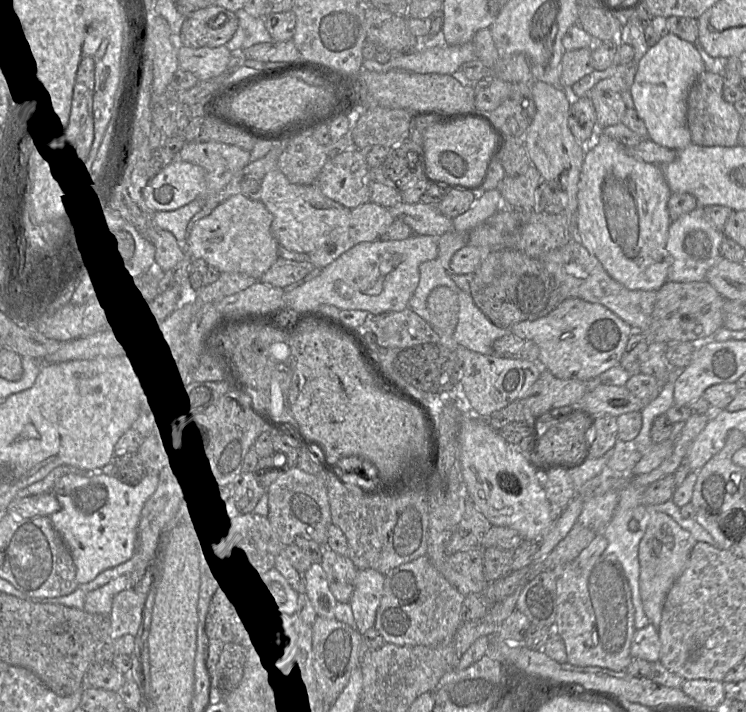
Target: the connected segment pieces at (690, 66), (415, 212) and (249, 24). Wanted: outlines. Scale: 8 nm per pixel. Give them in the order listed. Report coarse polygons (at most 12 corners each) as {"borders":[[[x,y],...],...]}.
{"borders":[[[669,33],[637,63],[629,92],[649,139],[692,143],[687,98],[705,64]],[[400,202],[388,211],[413,234],[438,236],[452,219],[436,205]],[[244,9],[235,14],[238,28],[225,44],[233,54],[274,41],[263,18]]]}

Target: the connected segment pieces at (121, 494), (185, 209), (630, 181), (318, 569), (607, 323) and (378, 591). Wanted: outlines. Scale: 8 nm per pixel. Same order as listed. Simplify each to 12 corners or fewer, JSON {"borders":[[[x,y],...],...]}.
{"borders":[[[158,471],[59,478],[50,520],[79,585],[136,552]],[[204,195],[177,210],[155,212],[154,221],[184,246],[187,225]],[[597,133],[575,235],[629,290],[668,282],[662,166]],[[320,563],[303,575],[305,594],[319,617],[335,618],[337,601]],[[568,298],[509,332],[559,379],[619,365],[634,330]],[[358,570],[349,600],[357,630],[373,628],[384,574]]]}

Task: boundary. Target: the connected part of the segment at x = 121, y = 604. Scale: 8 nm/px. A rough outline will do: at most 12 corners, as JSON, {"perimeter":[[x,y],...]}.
{"perimeter":[[132,588],[114,596],[110,640],[137,634],[146,597]]}

